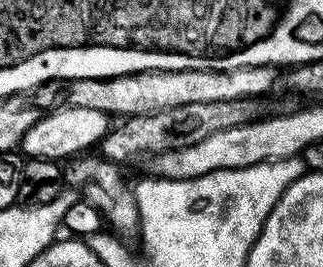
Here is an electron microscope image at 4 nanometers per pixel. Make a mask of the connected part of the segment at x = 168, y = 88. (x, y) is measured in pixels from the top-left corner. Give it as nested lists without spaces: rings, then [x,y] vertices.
[[[241,67],[239,71],[144,71],[120,79],[76,79],[69,84],[65,102],[72,107],[100,109],[113,116],[148,115],[192,102],[262,97],[276,83],[273,67]]]

